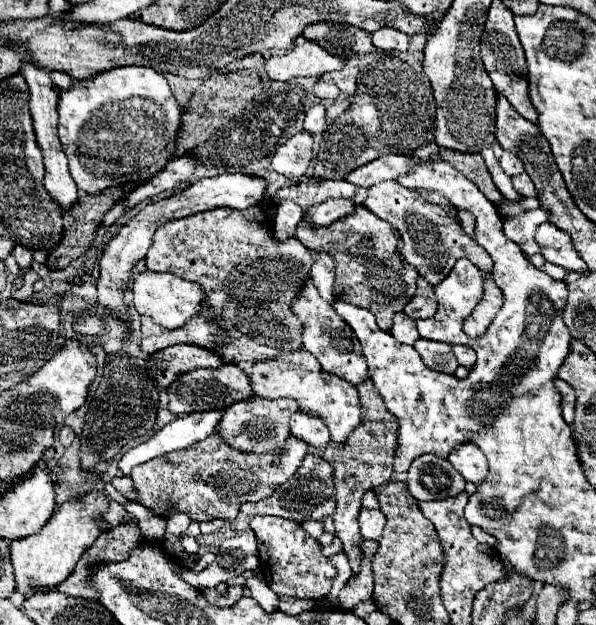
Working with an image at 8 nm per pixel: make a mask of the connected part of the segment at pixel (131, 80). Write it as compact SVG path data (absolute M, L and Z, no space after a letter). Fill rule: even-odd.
M120 66L102 70L86 80L78 80L58 96L58 138L68 158L70 176L86 194L98 194L104 188L122 186L158 174L176 150L176 134L180 128L180 106L176 104L168 80L162 72L146 66Z

